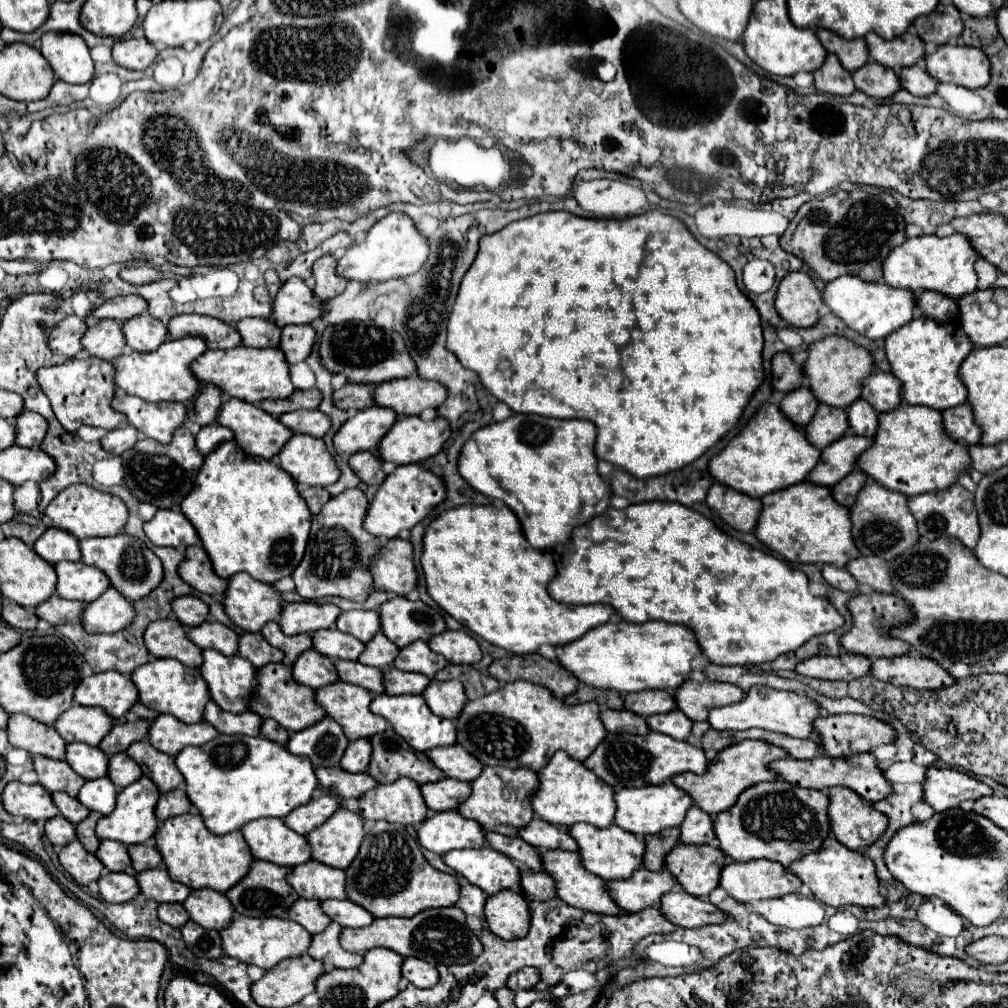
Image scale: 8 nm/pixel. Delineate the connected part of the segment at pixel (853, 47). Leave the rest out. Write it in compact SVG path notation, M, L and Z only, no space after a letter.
M817 28L815 32L817 32L817 38L823 44L823 48L827 52L837 54L837 58L841 60L841 66L845 70L855 72L857 68L861 68L869 60L867 46L865 46L865 40L863 38L845 40L845 38L841 38L835 32L829 32L825 28Z

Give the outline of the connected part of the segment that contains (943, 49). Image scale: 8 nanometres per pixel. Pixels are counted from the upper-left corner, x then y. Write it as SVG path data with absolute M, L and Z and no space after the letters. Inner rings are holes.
M951 44L937 46L935 52L925 56L925 66L927 66L925 70L929 72L929 76L933 76L937 82L949 82L949 84L957 84L969 90L977 90L989 82L989 60L979 48L951 46Z

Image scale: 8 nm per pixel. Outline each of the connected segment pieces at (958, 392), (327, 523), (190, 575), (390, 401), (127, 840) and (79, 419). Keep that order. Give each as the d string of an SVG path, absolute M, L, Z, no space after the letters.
M927 316L911 320L907 326L885 338L887 358L893 368L891 372L901 380L903 400L907 404L929 406L935 410L953 408L967 402L967 388L959 378L959 368L973 348L975 346L969 336L961 332L961 324L937 324Z
M349 488L331 498L317 516L313 516L311 534L305 556L293 572L297 592L303 600L317 600L325 596L341 596L355 602L365 602L373 592L373 574L369 574L371 560L381 550L383 542L377 536L369 536L363 528L365 512L369 510L369 498L361 488Z
M189 546L185 552L185 560L179 566L179 574L185 582L189 582L195 590L221 598L225 594L225 578L213 572L213 564L203 546Z
M407 376L401 380L389 380L375 388L375 404L393 408L399 416L413 416L421 414L425 408L439 408L445 402L445 386L437 384L435 380L421 380L421 376Z
M143 776L137 782L129 784L127 788L123 788L119 792L115 810L111 814L103 816L97 822L97 830L95 830L97 836L101 840L117 840L117 842L123 842L127 846L131 846L131 844L143 844L143 842L153 840L153 836L155 836L155 832L159 828L159 820L155 816L155 804L157 804L159 796L161 796L159 788L147 776Z
M69 358L63 364L39 368L37 380L39 380L41 390L51 400L51 408L53 408L57 420L63 424L63 428L67 432L77 432L81 424L99 426L99 428L107 428L107 430L127 424L125 416L121 416L119 412L115 412L111 408L111 400L115 396L113 362L107 362L101 358L89 358L89 360Z

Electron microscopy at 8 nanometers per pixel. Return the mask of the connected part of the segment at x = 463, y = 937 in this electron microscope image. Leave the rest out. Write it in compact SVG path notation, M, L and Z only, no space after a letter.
M449 906L449 908L431 908L425 912L419 912L417 916L409 920L397 920L397 918L385 918L375 920L371 926L365 928L343 928L341 932L341 946L349 952L365 954L371 948L383 946L389 950L395 950L397 954L409 958L421 958L429 964L467 964L481 956L483 944L479 936L467 928L467 916L461 908Z

